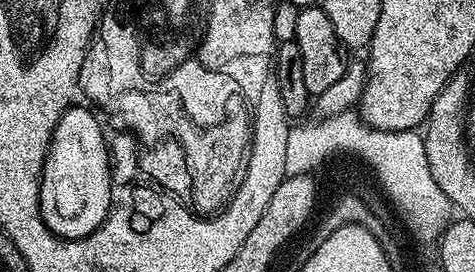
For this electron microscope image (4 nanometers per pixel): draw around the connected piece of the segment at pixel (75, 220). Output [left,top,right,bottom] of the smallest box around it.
[41,106,114,239]

